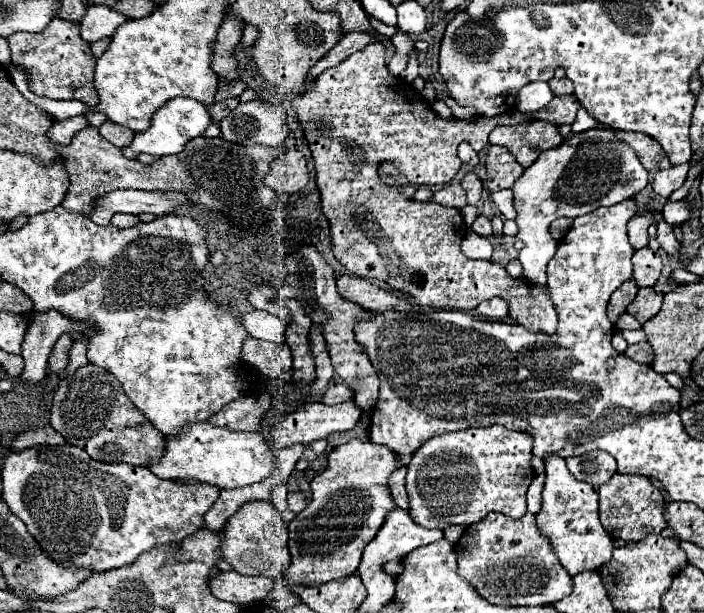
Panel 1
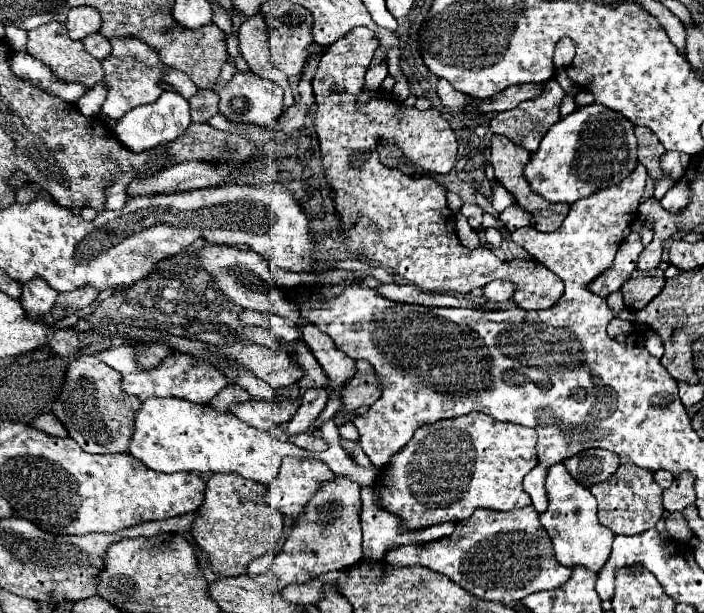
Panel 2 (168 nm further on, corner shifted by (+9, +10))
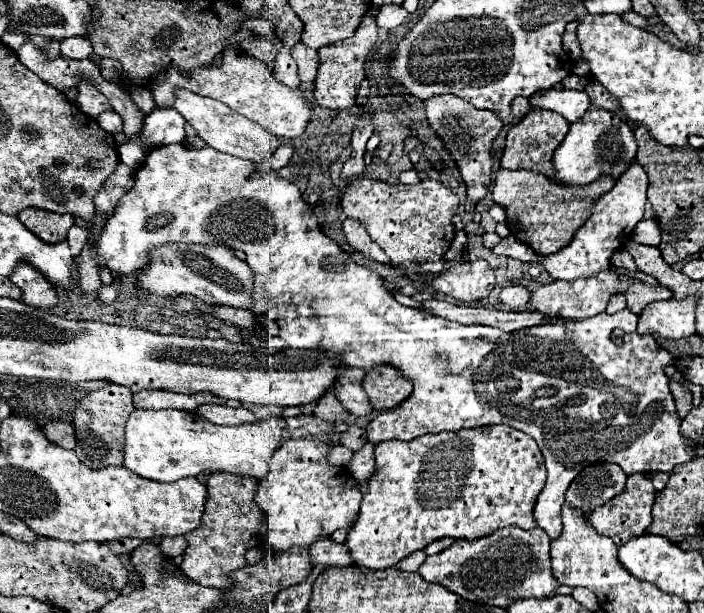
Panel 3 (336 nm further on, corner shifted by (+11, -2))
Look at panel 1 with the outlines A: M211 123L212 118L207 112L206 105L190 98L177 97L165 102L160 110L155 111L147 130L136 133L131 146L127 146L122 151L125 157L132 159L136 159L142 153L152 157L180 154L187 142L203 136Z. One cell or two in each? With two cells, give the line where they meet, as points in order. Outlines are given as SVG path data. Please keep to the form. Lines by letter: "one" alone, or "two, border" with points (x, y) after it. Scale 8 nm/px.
A: one

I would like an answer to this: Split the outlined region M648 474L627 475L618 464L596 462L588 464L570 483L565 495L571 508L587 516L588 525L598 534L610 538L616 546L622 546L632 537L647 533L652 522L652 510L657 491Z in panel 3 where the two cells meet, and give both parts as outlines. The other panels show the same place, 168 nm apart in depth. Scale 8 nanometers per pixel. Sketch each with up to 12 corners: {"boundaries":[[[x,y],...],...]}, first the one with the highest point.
{"boundaries":[[[612,462],[588,464],[566,503],[587,516],[624,492]],[[648,474],[588,513],[588,525],[622,546],[643,536],[657,493]]]}

